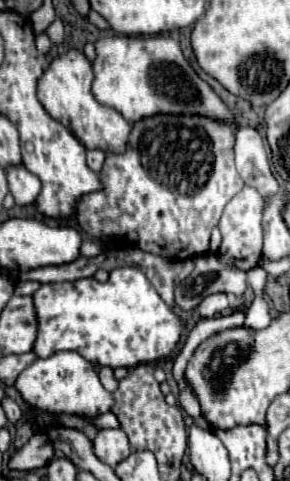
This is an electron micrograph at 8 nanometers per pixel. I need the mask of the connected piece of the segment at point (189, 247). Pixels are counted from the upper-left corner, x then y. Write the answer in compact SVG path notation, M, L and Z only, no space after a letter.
M156 114L134 122L128 150L124 154L108 156L102 166L102 190L78 198L76 218L80 228L94 238L118 236L140 246L144 252L160 254L172 260L188 260L196 258L196 254L208 252L210 232L218 224L224 206L244 188L244 180L234 166L232 146L232 130L210 118Z

